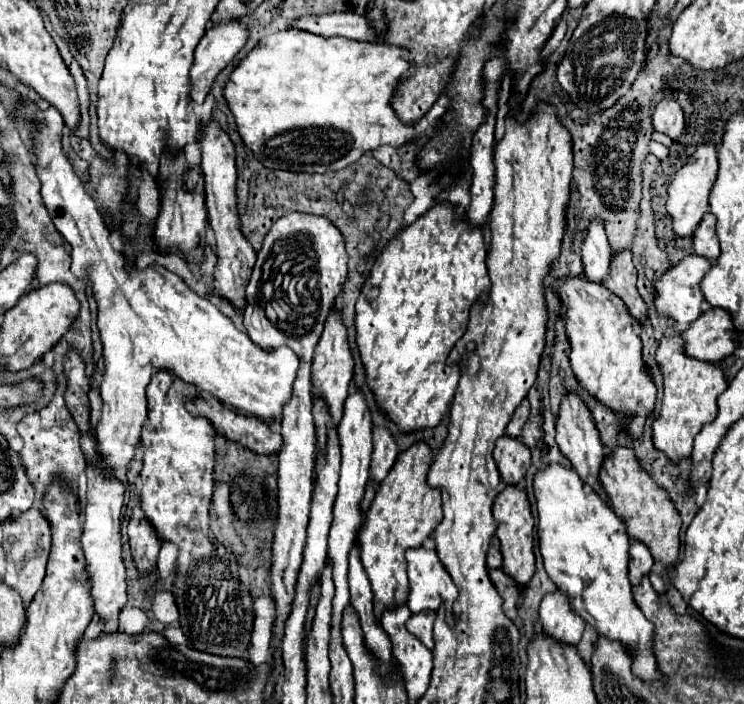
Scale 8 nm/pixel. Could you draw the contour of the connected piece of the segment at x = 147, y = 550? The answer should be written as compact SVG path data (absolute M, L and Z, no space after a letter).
M140 501L132 511L132 517L128 523L128 537L130 537L130 547L132 547L132 557L136 567L140 571L150 571L158 559L160 539L158 535L154 535L154 527L150 527L150 521L142 511Z

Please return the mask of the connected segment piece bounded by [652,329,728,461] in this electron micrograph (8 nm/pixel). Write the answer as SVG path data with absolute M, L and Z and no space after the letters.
M674 329L672 337L662 339L656 361L660 363L664 373L664 399L662 399L662 411L652 425L654 445L660 451L664 451L670 459L678 461L690 455L694 437L700 433L700 429L706 423L710 423L716 417L716 397L728 387L728 381L718 363L704 363L698 359L690 359L690 355L682 351L680 329Z

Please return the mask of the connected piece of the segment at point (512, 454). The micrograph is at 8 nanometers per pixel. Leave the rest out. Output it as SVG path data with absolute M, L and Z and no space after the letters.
M502 435L494 449L494 461L500 469L502 481L518 485L530 467L530 447L526 447L520 437L510 439L508 435Z

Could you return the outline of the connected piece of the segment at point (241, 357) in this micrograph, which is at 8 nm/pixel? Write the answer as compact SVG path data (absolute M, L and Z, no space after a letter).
M54 107L38 113L38 131L34 133L36 169L52 223L70 245L72 273L92 283L98 303L98 329L106 361L106 373L100 385L104 401L102 419L96 427L102 469L114 475L132 461L134 445L142 435L148 415L146 387L158 369L172 369L182 381L212 393L240 413L254 415L262 421L280 419L292 395L300 365L298 355L288 347L262 351L216 305L198 297L176 273L162 265L154 263L144 271L138 267L126 271L124 255L110 245L110 229L98 213L94 199L84 191L82 181L62 153L62 129L64 119Z

